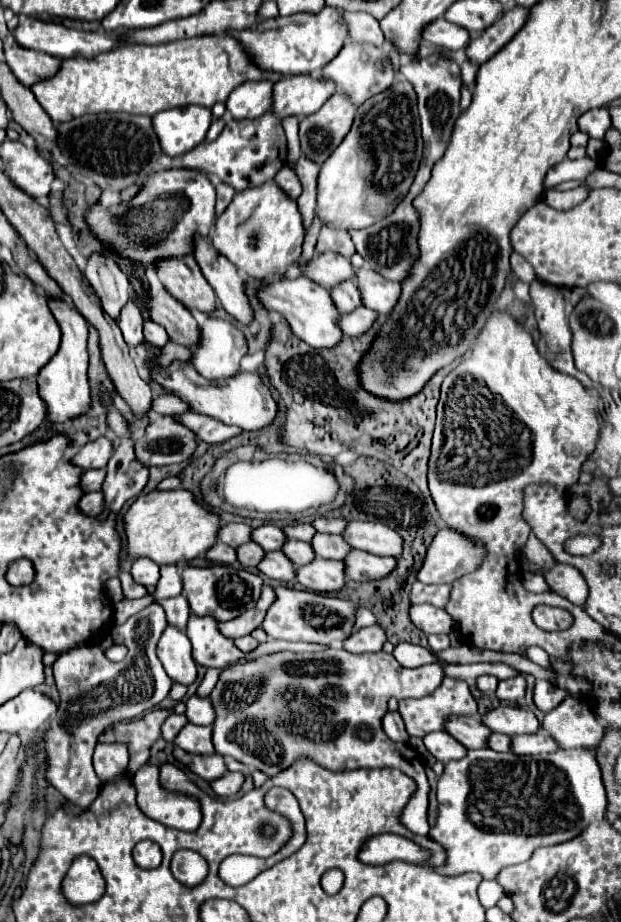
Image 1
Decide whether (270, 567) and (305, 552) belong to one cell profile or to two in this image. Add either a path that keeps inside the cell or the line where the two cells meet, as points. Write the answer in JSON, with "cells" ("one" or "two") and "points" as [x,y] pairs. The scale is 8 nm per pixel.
{"cells":"two","points":[[282,550],[283,552],[286,552],[288,559],[291,559],[293,561],[293,564],[296,566],[296,569]]}

